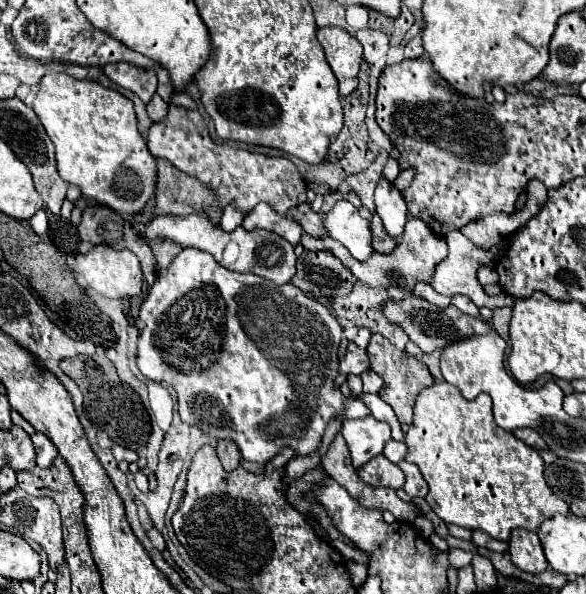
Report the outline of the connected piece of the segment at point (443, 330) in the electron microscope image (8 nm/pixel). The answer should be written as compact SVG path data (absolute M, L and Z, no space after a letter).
M410 293L410 297L406 299L400 299L400 301L394 301L394 299L388 299L382 303L382 315L404 329L404 333L426 353L434 353L436 349L438 351L444 351L446 347L458 343L460 339L464 337L472 337L472 335L482 335L482 333L492 333L494 327L492 323L484 321L482 317L470 317L470 315L464 315L458 307L450 305L450 307L436 307L434 303L426 301L424 297L416 297L414 293Z

